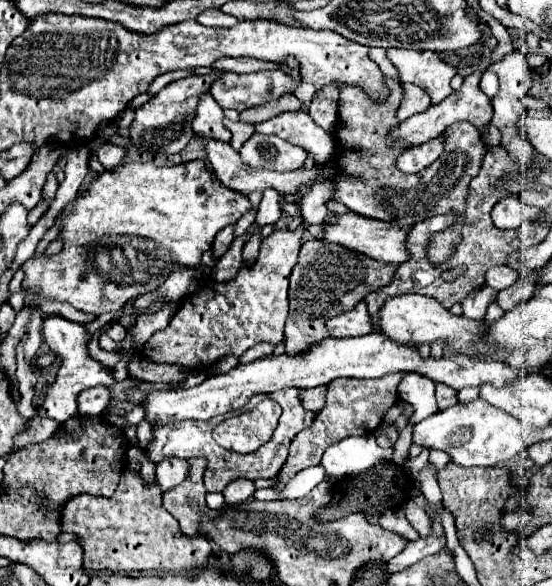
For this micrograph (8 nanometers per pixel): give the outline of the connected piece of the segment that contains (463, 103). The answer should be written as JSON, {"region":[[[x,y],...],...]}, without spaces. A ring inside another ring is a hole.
{"region":[[[477,69],[473,71],[469,77],[465,77],[463,85],[459,91],[451,93],[445,101],[441,101],[439,105],[431,105],[427,111],[423,113],[417,113],[413,117],[409,117],[407,121],[403,121],[397,129],[393,129],[389,133],[389,139],[397,139],[409,147],[415,147],[415,145],[421,145],[429,139],[435,139],[437,135],[441,135],[449,125],[457,123],[457,121],[471,121],[477,129],[481,129],[485,123],[491,121],[493,117],[493,105],[491,105],[491,99],[479,89],[479,81],[481,81],[481,75],[485,73],[485,69]]]}

